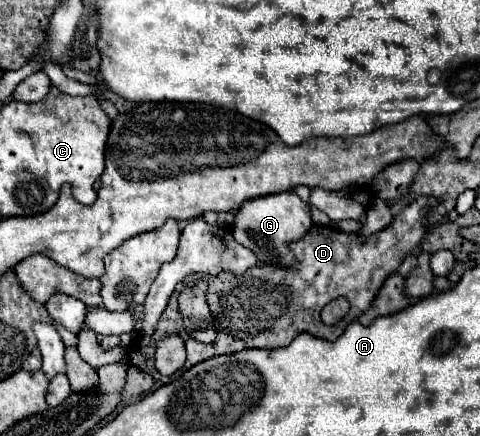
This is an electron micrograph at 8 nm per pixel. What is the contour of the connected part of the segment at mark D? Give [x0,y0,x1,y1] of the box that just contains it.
[186,196,436,368]

